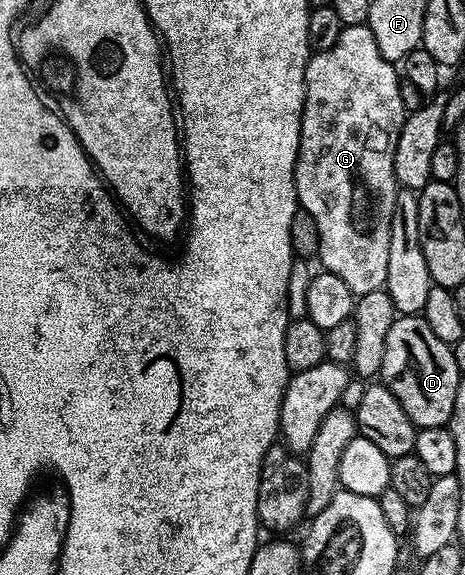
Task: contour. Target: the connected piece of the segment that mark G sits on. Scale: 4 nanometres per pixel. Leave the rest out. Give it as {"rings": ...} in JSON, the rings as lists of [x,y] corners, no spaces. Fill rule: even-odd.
{"rings":[[[363,22],[343,26],[333,46],[316,51],[308,60],[305,70],[305,102],[295,163],[295,189],[299,195],[299,206],[304,213],[307,211],[311,215],[319,231],[318,262],[323,263],[321,265],[326,271],[344,280],[359,298],[380,291],[387,278],[390,222],[396,192],[391,184],[387,184],[387,192],[383,192],[383,176],[394,176],[394,151],[405,117],[400,79],[396,65],[381,56],[373,32]],[[376,173],[379,174],[379,184],[367,184],[367,176],[375,180]]]}

